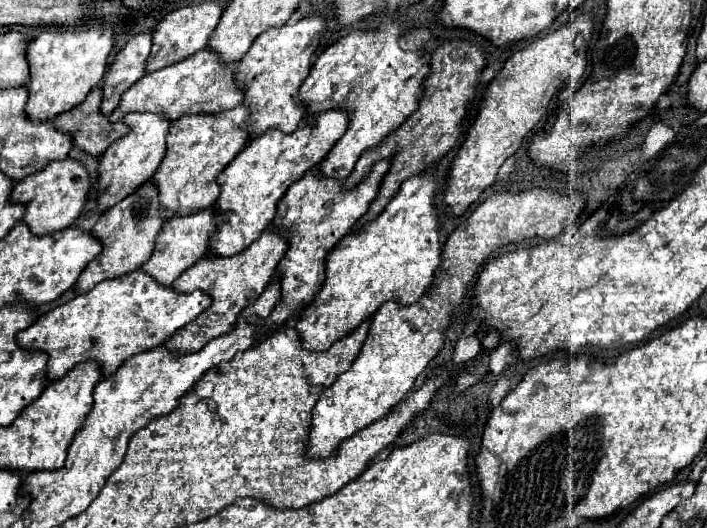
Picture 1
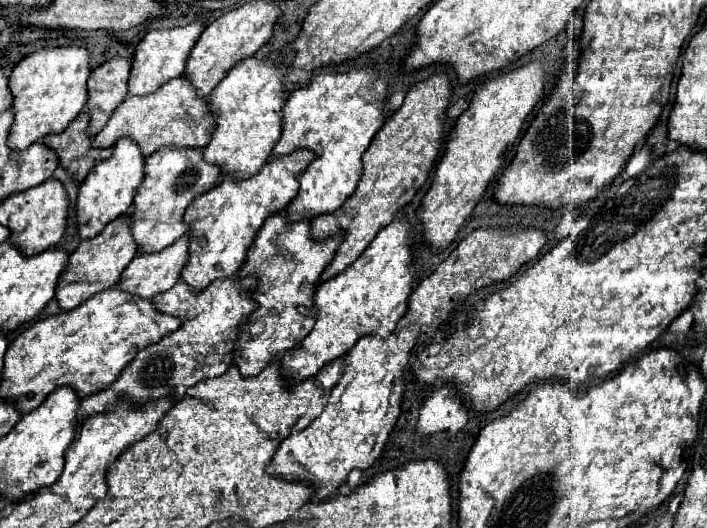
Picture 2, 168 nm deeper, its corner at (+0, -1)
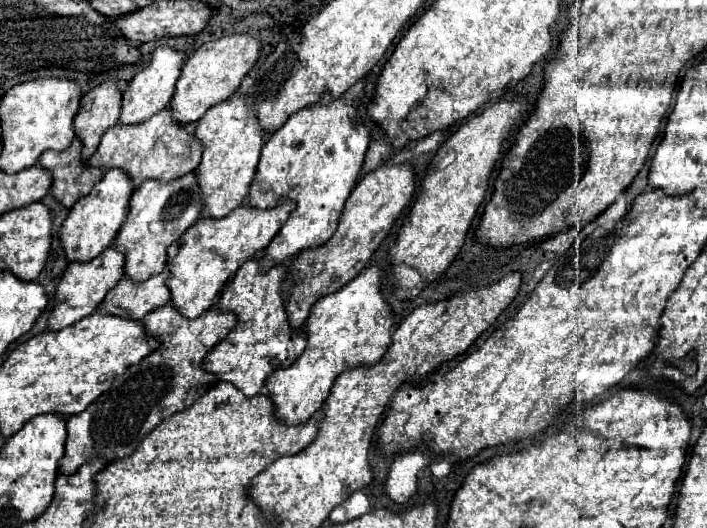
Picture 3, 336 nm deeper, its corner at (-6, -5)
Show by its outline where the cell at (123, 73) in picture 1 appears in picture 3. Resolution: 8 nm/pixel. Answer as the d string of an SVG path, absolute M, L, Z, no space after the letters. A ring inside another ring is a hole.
M108 79L90 89L82 101L78 117L74 119L76 137L82 139L82 159L86 161L98 147L100 137L110 125L116 125L122 109L122 91L116 79Z

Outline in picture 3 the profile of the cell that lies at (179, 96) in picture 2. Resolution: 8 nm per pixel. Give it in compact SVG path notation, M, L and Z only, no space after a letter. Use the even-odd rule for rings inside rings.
M164 107L160 113L150 117L148 121L142 121L142 125L114 125L110 127L102 141L98 151L88 159L90 167L120 167L124 169L132 181L134 189L140 187L144 179L160 179L160 181L172 181L176 177L182 177L188 171L194 171L202 157L202 143L194 135L196 123L176 123L172 119L172 109Z

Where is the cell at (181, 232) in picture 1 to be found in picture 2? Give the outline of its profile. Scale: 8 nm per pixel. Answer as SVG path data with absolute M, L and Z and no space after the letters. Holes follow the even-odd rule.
M180 237L174 245L154 255L138 255L126 265L118 287L130 295L152 299L180 281L180 271L188 259L188 239Z

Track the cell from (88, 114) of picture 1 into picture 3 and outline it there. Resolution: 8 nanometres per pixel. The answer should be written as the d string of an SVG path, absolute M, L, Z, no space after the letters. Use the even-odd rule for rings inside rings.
M76 137L68 149L44 151L40 165L50 169L54 175L52 193L68 209L84 195L90 193L92 185L104 177L104 169L88 167L82 161L82 141Z

